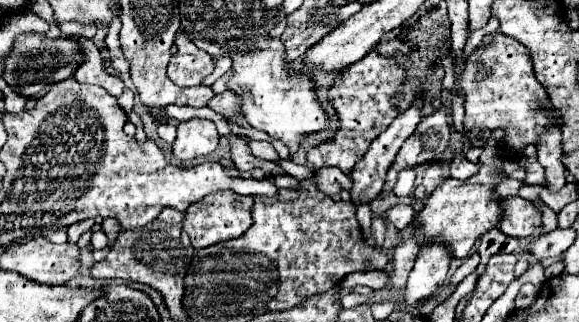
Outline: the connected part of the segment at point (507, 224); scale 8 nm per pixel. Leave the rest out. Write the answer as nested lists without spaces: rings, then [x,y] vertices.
[[[504,197],[500,203],[500,231],[510,237],[530,237],[540,225],[542,213],[538,213],[536,205],[532,201],[526,201],[522,197]]]

